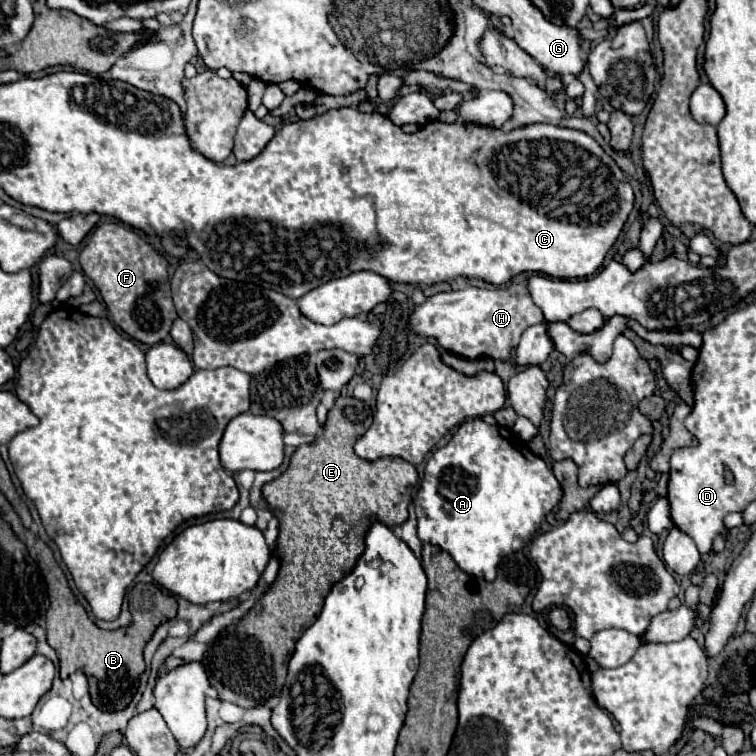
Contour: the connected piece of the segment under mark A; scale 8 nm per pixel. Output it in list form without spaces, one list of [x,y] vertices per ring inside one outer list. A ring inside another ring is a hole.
[[[480,418],[468,420],[458,428],[452,440],[438,448],[426,462],[424,480],[414,502],[418,538],[446,550],[466,574],[492,582],[498,562],[534,540],[546,514],[560,502],[560,496],[560,484],[552,470],[540,456],[528,450],[524,440],[504,426],[490,426]]]

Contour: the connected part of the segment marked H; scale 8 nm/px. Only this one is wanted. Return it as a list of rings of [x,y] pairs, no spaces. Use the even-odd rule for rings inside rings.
[[[512,282],[510,286],[498,286],[496,290],[470,286],[466,290],[434,294],[424,304],[416,306],[410,316],[410,330],[436,338],[440,348],[468,360],[492,358],[508,362],[522,332],[540,320],[544,320],[544,316],[534,304],[528,286],[524,282]]]

